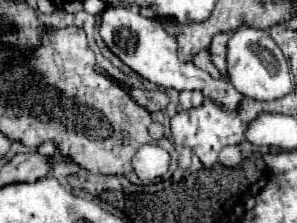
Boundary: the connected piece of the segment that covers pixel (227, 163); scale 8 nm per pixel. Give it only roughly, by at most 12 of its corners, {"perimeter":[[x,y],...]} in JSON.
{"perimeter":[[238,145],[224,147],[219,162],[233,167],[241,161]]}

